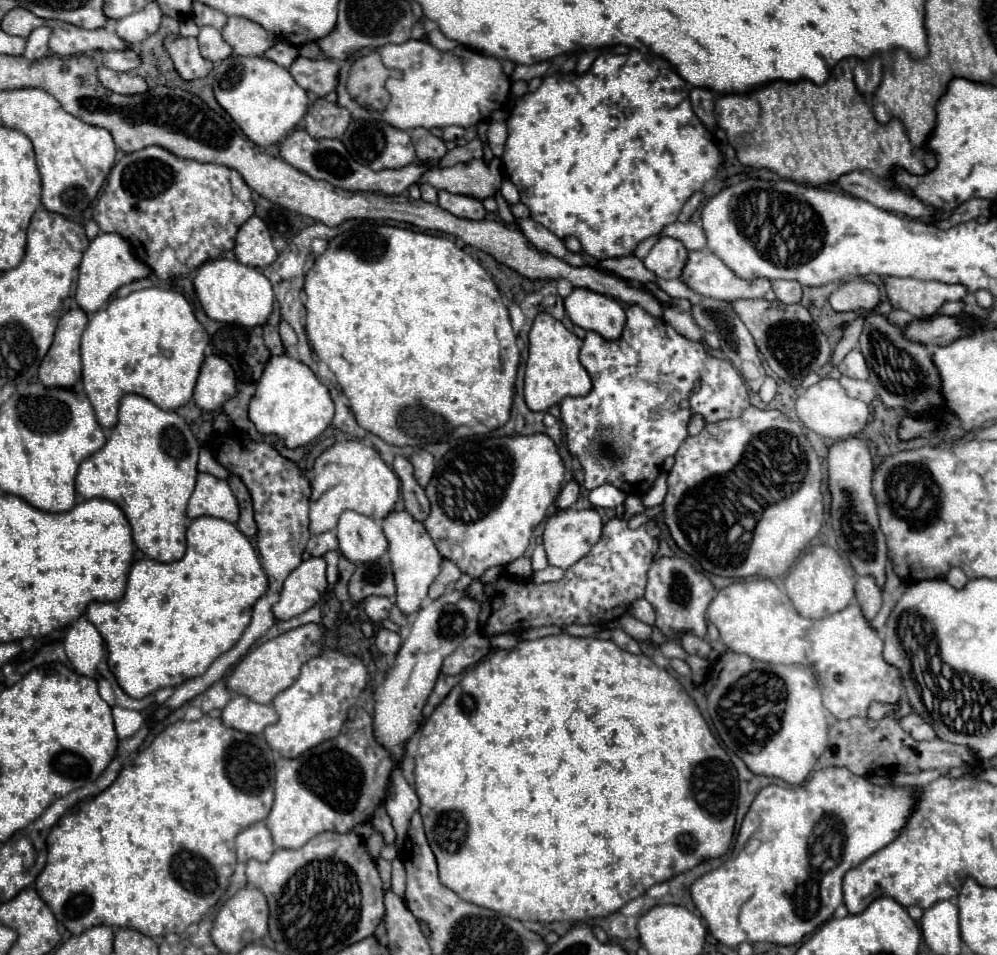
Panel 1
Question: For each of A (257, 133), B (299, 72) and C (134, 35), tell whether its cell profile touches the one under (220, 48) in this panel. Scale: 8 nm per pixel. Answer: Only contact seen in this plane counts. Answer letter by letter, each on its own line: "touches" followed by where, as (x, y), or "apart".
A: touches (225, 58)
B: apart
C: apart

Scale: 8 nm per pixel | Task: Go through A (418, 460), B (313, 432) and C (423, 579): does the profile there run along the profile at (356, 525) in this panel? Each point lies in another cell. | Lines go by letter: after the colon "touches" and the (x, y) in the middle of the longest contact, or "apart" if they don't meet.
A: apart
B: apart
C: touches (385, 537)

